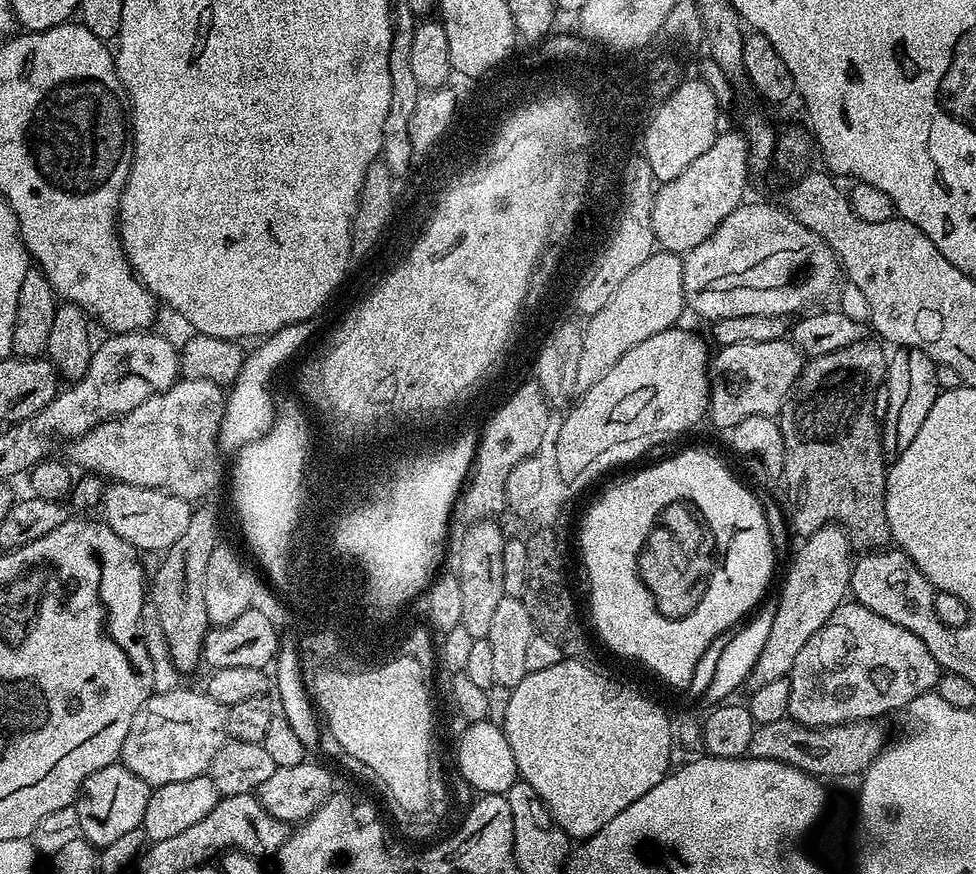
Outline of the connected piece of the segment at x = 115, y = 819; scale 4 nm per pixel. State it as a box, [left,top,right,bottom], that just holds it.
[75,763,152,850]

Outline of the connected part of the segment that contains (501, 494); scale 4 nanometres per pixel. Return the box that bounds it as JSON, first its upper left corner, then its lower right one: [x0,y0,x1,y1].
[458,382,549,522]

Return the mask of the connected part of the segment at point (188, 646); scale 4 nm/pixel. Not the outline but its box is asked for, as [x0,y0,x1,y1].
[150,502,221,674]

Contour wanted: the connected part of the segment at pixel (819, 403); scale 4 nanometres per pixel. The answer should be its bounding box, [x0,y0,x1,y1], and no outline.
[778,340,892,550]

